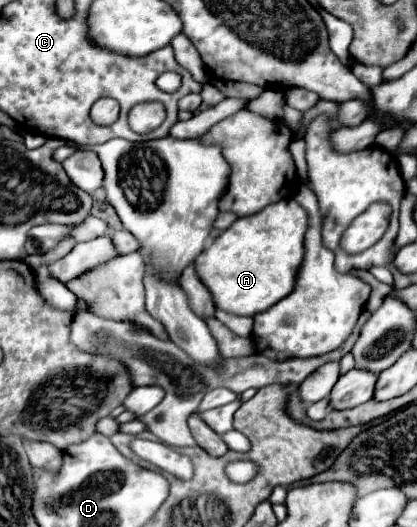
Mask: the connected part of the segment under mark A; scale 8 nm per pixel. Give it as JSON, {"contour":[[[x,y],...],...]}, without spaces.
{"contour":[[[282,199],[256,215],[238,217],[194,261],[198,277],[214,295],[216,307],[252,317],[288,297],[296,287],[296,275],[304,259],[306,231],[308,213],[294,199]]]}

